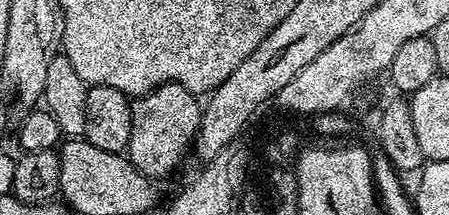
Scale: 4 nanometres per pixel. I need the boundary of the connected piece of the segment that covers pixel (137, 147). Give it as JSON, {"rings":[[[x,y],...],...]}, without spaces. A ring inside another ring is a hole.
{"rings":[[[160,85],[154,91],[147,93],[145,97],[137,97],[132,101],[132,126],[130,127],[130,139],[126,156],[138,171],[149,179],[164,177],[167,173],[172,173],[180,165],[180,160],[193,148],[196,132],[200,130],[200,115],[202,105],[197,94],[191,93],[186,87],[181,85]]]}

